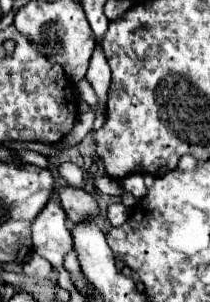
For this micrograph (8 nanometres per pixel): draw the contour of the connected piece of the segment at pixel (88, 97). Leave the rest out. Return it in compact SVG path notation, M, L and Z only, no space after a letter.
M85 79L77 83L77 91L79 91L79 97L81 97L83 101L87 101L91 109L95 109L95 105L97 105L97 95L95 95L93 87L91 87Z

